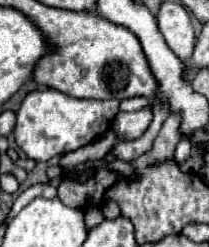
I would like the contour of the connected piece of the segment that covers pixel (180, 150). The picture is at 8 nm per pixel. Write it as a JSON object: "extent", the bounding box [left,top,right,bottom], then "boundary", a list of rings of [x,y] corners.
{"extent":[176,139,192,165],"boundary":[[[182,139],[178,143],[178,147],[176,147],[176,159],[178,159],[178,163],[182,165],[184,161],[190,159],[190,155],[192,155],[192,143],[188,139]]]}

